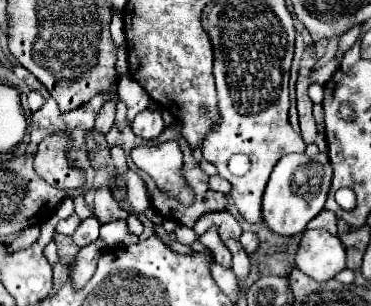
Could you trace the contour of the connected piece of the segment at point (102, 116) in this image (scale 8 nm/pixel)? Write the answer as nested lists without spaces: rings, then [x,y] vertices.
[[[111,99],[111,101],[107,101],[103,105],[103,109],[101,109],[101,113],[97,115],[97,121],[95,121],[95,129],[97,131],[107,133],[113,127],[113,123],[115,123],[115,107],[117,107],[115,99]]]

